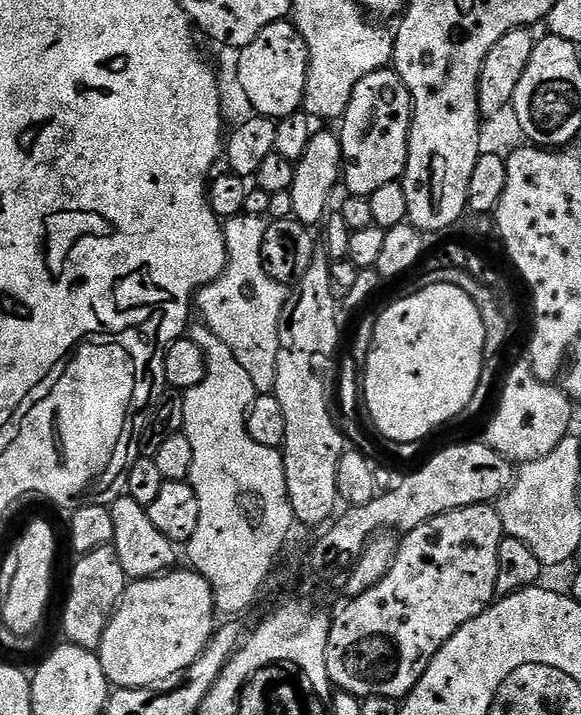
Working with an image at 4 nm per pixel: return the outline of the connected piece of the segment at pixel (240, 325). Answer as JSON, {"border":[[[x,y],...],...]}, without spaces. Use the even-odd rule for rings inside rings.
{"border":[[[233,216],[231,220],[223,221],[222,227],[228,264],[218,279],[196,293],[194,308],[198,316],[200,312],[204,319],[201,321],[207,328],[234,350],[234,358],[238,358],[246,374],[250,374],[250,382],[254,382],[257,393],[272,394],[276,391],[278,378],[278,326],[289,289],[274,282],[262,266],[262,238],[266,224],[261,217]]]}

